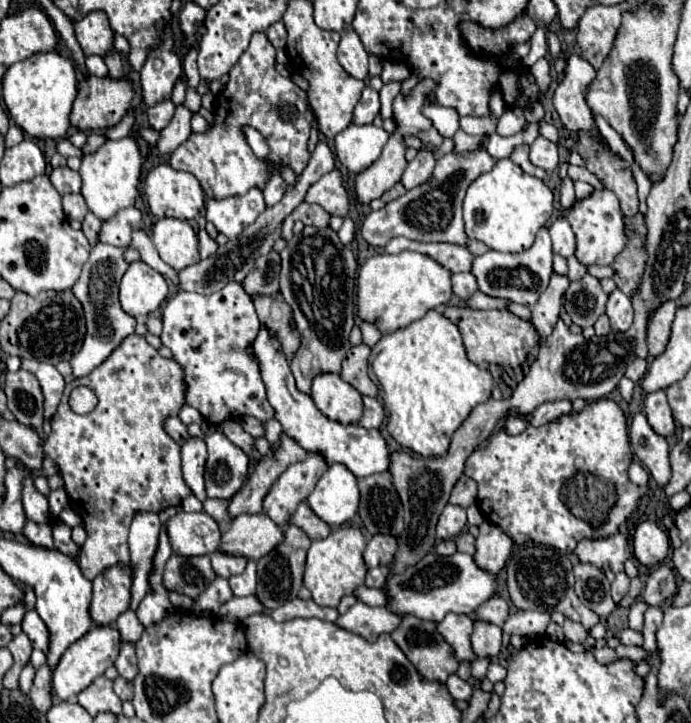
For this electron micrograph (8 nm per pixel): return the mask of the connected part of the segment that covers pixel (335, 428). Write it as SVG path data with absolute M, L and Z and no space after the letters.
M262 326L252 348L254 348L254 354L256 354L258 364L260 364L262 380L266 384L268 402L276 410L276 420L282 424L284 432L292 440L296 440L304 450L308 450L312 454L326 456L328 466L344 464L358 478L388 470L390 450L388 450L388 446L386 446L386 442L378 430L368 430L368 428L362 428L358 424L342 424L342 422L330 420L314 406L312 398L308 398L306 394L296 390L294 376L290 372L290 364L288 364L286 356L282 354L278 334L272 328Z

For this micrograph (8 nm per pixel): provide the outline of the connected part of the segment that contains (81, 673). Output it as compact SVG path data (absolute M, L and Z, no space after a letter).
M92 626L86 636L82 636L78 642L74 642L60 658L58 666L52 674L52 696L56 700L70 700L72 696L78 696L82 690L86 690L96 676L104 674L106 668L110 668L118 656L120 648L120 632L110 626Z

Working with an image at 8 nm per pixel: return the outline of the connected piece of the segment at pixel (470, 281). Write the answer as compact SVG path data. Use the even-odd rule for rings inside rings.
M460 272L460 274L452 274L452 292L458 298L468 298L478 290L478 284L474 280L474 276L470 272Z

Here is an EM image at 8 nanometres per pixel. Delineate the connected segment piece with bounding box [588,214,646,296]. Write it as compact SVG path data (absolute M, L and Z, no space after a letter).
M642 214L634 216L634 220L626 220L626 232L630 236L630 244L622 254L618 254L618 260L606 268L588 268L588 274L596 278L612 278L616 286L630 296L630 292L640 284L646 260L644 252L646 228Z

